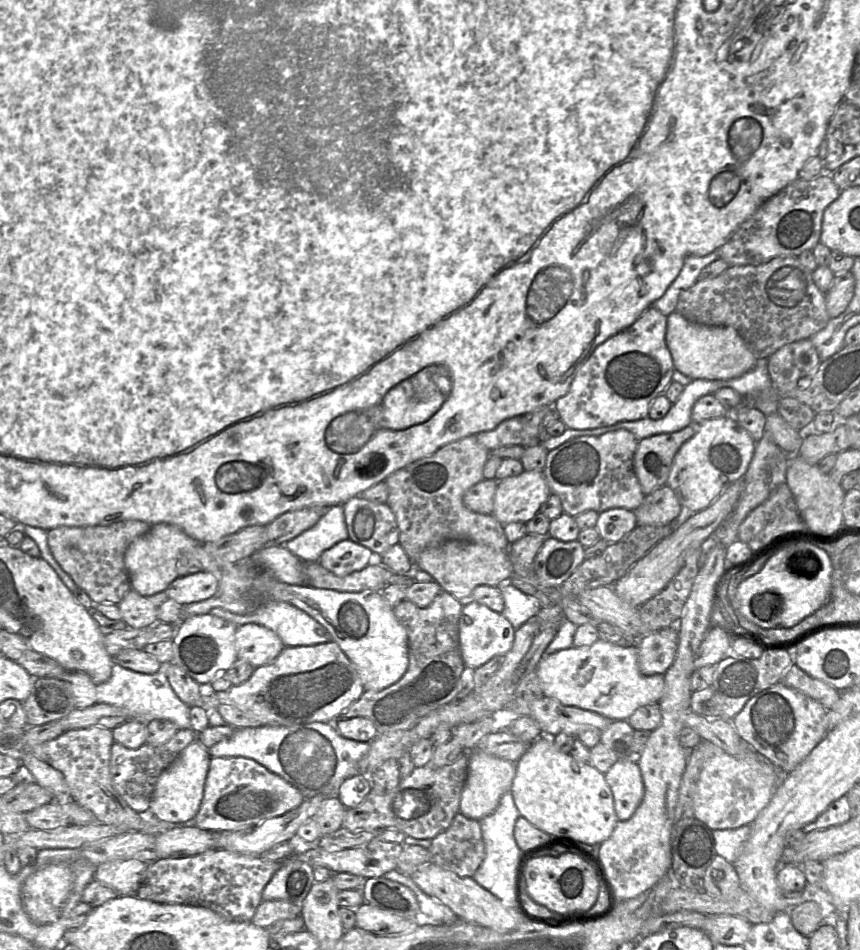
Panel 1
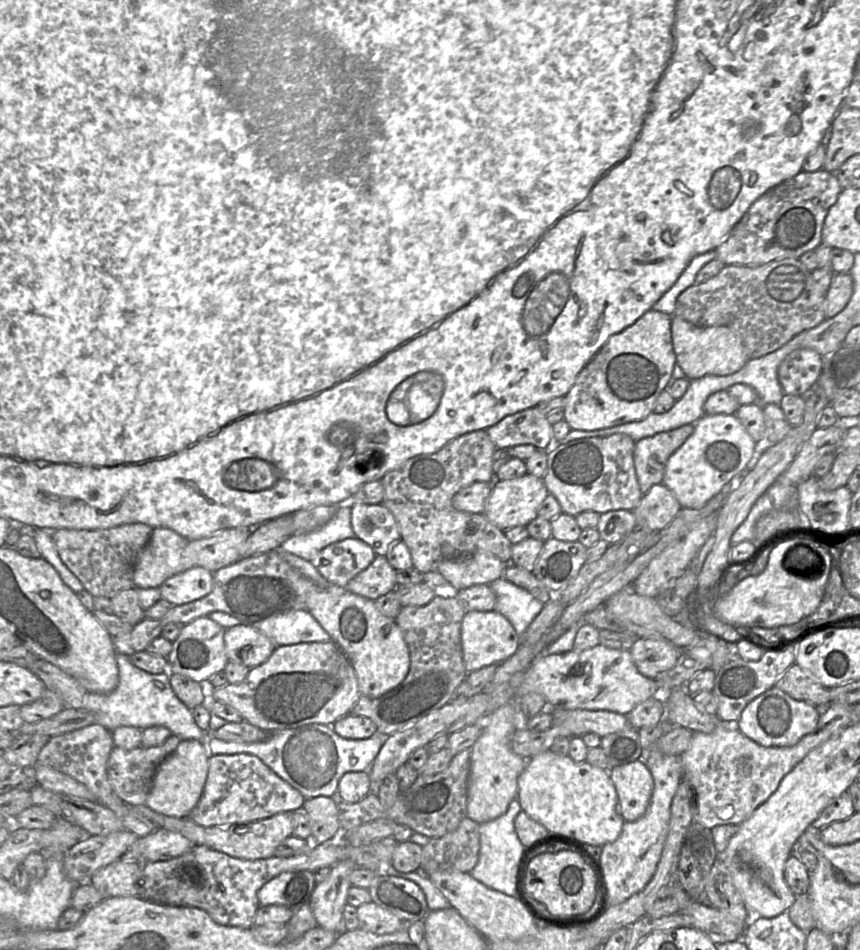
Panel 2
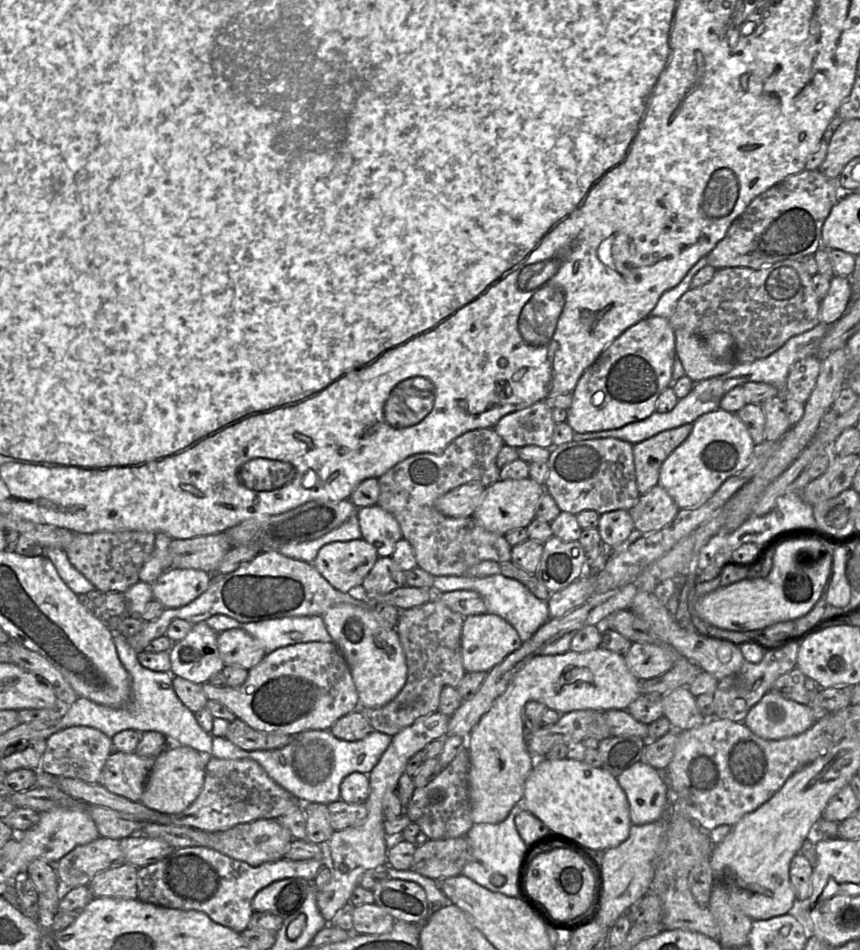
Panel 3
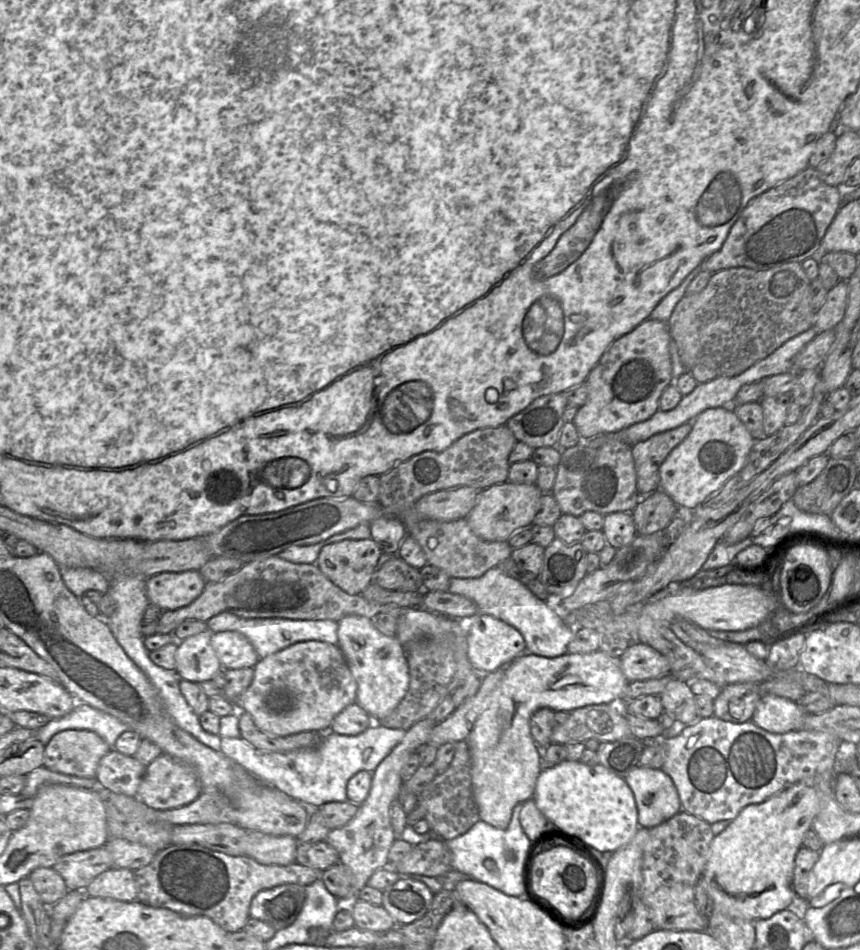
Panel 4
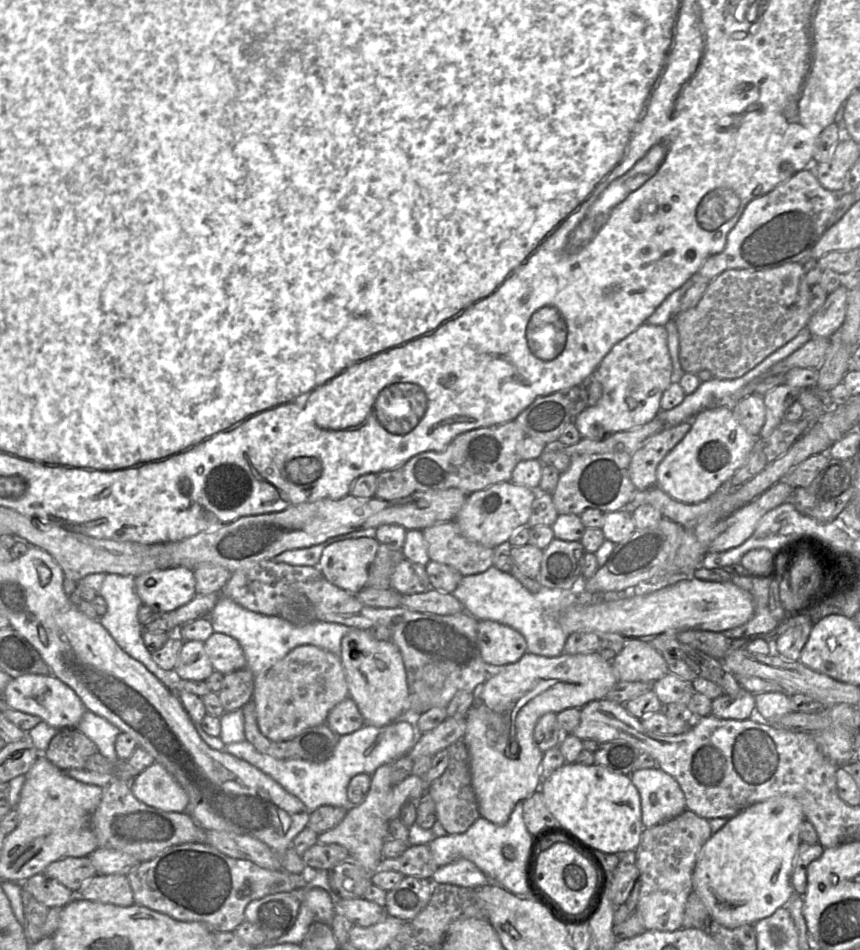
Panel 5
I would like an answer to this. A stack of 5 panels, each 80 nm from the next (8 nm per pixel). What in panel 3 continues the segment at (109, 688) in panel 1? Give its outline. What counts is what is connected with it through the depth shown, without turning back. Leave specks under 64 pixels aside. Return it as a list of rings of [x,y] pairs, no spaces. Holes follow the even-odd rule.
[[[116,632],[114,642],[119,660],[131,679],[131,694],[128,703],[119,708],[111,708],[80,697],[71,706],[64,708],[64,714],[60,719],[63,728],[92,727],[111,739],[124,730],[136,730],[140,733],[156,731],[167,737],[168,746],[189,746],[204,756],[210,757],[213,736],[198,725],[194,713],[177,697],[172,685],[172,675],[169,672],[155,672],[143,667],[137,657],[139,652],[129,645],[125,637]],[[160,683],[166,684],[167,688],[161,688]]]

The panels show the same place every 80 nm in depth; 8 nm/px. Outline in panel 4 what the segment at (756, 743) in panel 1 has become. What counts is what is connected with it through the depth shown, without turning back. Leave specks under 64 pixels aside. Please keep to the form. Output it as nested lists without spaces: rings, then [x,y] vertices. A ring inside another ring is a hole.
[[[766,694],[761,697],[751,720],[764,730],[783,734],[803,729],[806,716],[797,702]]]

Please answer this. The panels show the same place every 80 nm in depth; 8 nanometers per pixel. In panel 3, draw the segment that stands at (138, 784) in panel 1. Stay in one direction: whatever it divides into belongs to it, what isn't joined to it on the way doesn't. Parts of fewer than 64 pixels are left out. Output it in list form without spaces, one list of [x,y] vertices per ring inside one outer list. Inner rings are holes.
[[[113,751],[102,769],[99,785],[132,802],[139,802],[154,762],[155,757]]]

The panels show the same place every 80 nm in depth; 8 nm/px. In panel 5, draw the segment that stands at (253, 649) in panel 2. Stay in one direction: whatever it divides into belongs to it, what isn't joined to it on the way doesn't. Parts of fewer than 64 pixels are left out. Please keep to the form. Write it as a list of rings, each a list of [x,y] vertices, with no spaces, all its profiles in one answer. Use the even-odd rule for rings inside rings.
[[[214,632],[204,642],[204,648],[214,670],[223,675],[246,668],[241,645],[227,634]]]

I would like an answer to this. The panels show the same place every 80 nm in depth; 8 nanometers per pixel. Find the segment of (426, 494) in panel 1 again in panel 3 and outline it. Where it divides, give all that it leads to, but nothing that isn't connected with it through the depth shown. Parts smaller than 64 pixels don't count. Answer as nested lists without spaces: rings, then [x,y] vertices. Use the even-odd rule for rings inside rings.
[[[478,428],[471,431],[468,431],[456,439],[454,439],[441,453],[437,454],[429,454],[429,453],[418,453],[412,455],[403,461],[397,463],[391,469],[389,469],[385,474],[378,478],[379,486],[380,486],[380,495],[378,498],[377,505],[385,509],[389,512],[399,523],[402,538],[406,539],[412,546],[414,555],[417,562],[417,567],[427,571],[432,574],[434,577],[436,576],[466,576],[466,572],[473,566],[479,564],[482,561],[491,560],[495,561],[498,564],[503,562],[508,562],[511,560],[511,546],[507,543],[505,537],[501,535],[497,535],[495,533],[491,533],[481,527],[473,517],[448,517],[441,512],[439,512],[435,507],[436,500],[446,494],[447,492],[467,483],[480,483],[485,487],[492,485],[493,483],[500,480],[500,469],[496,465],[496,458],[503,447],[504,442],[503,439],[495,432],[493,428]]]

